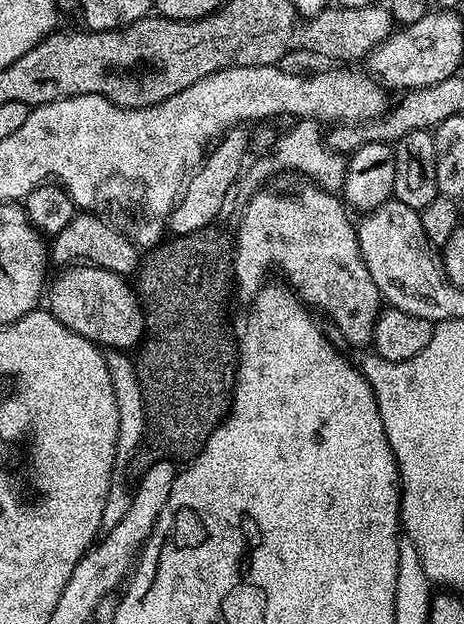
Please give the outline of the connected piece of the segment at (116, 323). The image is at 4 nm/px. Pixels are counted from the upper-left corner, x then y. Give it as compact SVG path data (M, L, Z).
M78 264L67 266L48 289L46 305L48 311L54 315L63 326L68 327L76 334L82 335L106 349L114 351L133 350L144 336L144 312L140 309L139 297L133 286L117 273L106 271L95 265Z

